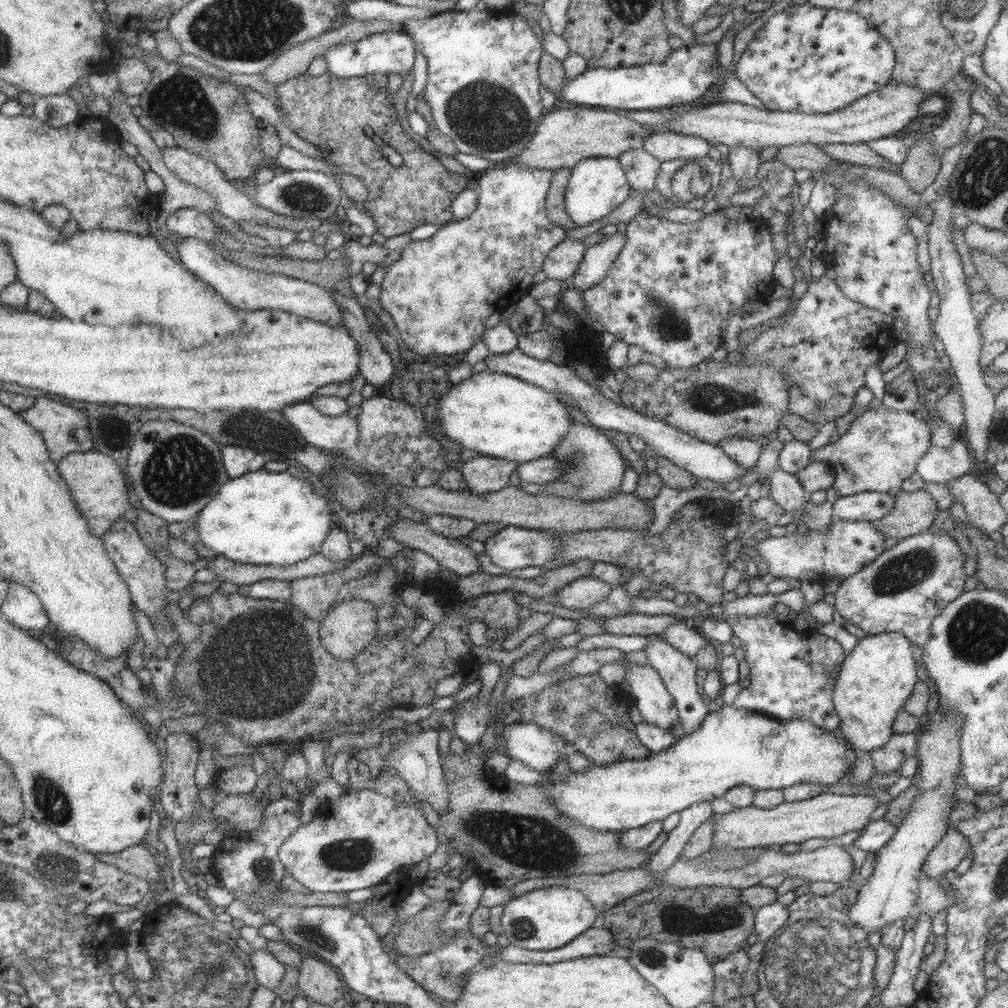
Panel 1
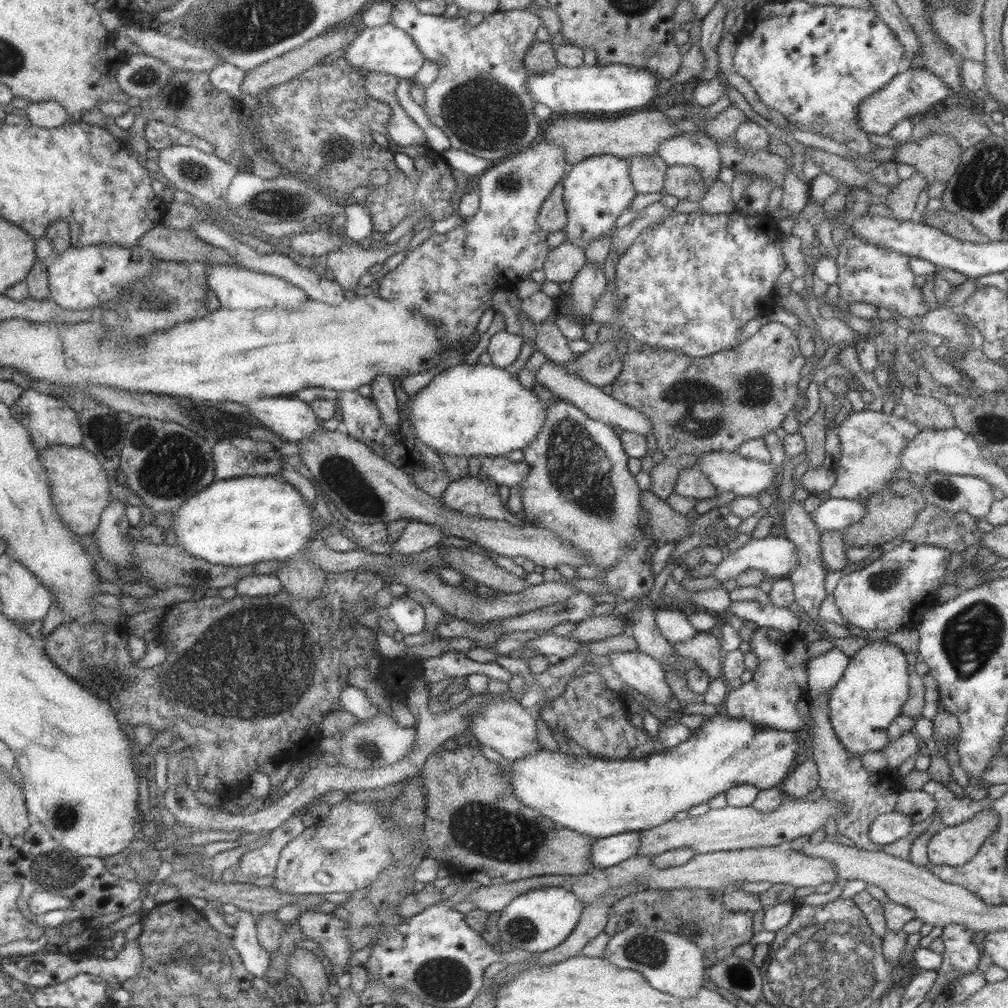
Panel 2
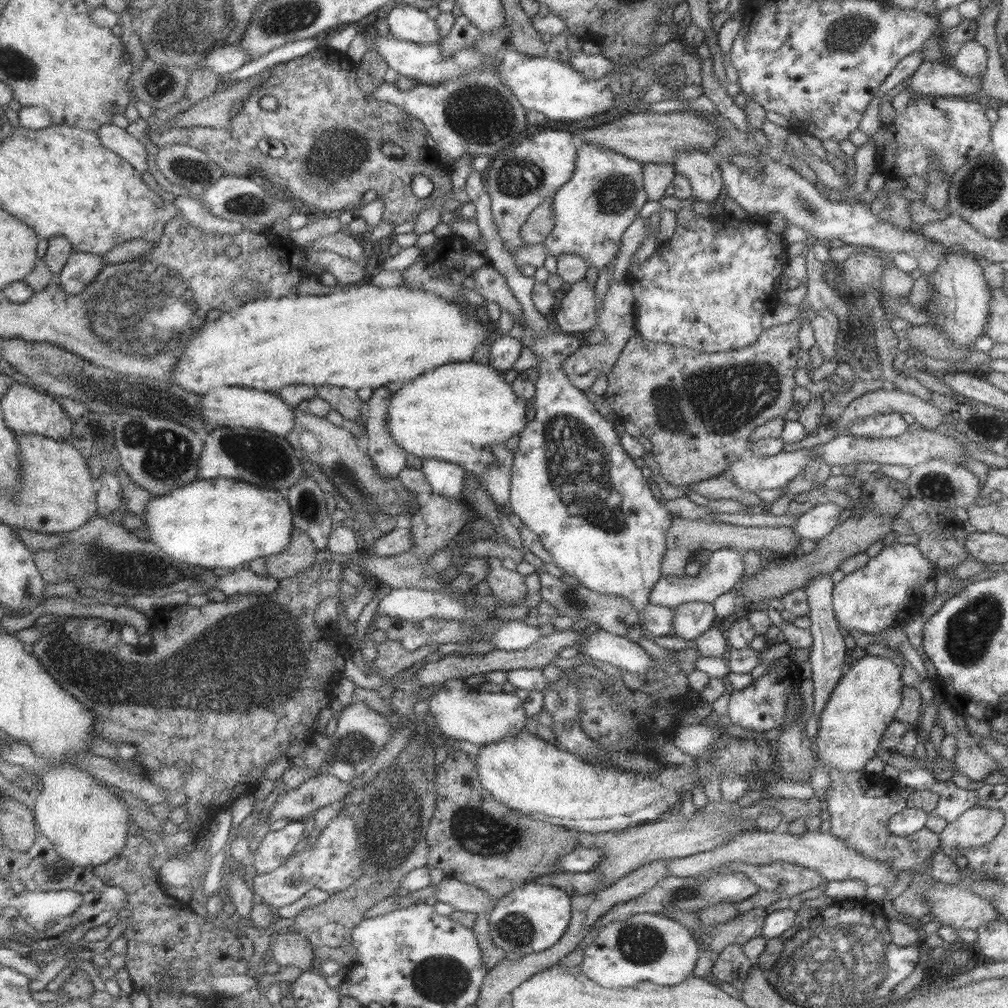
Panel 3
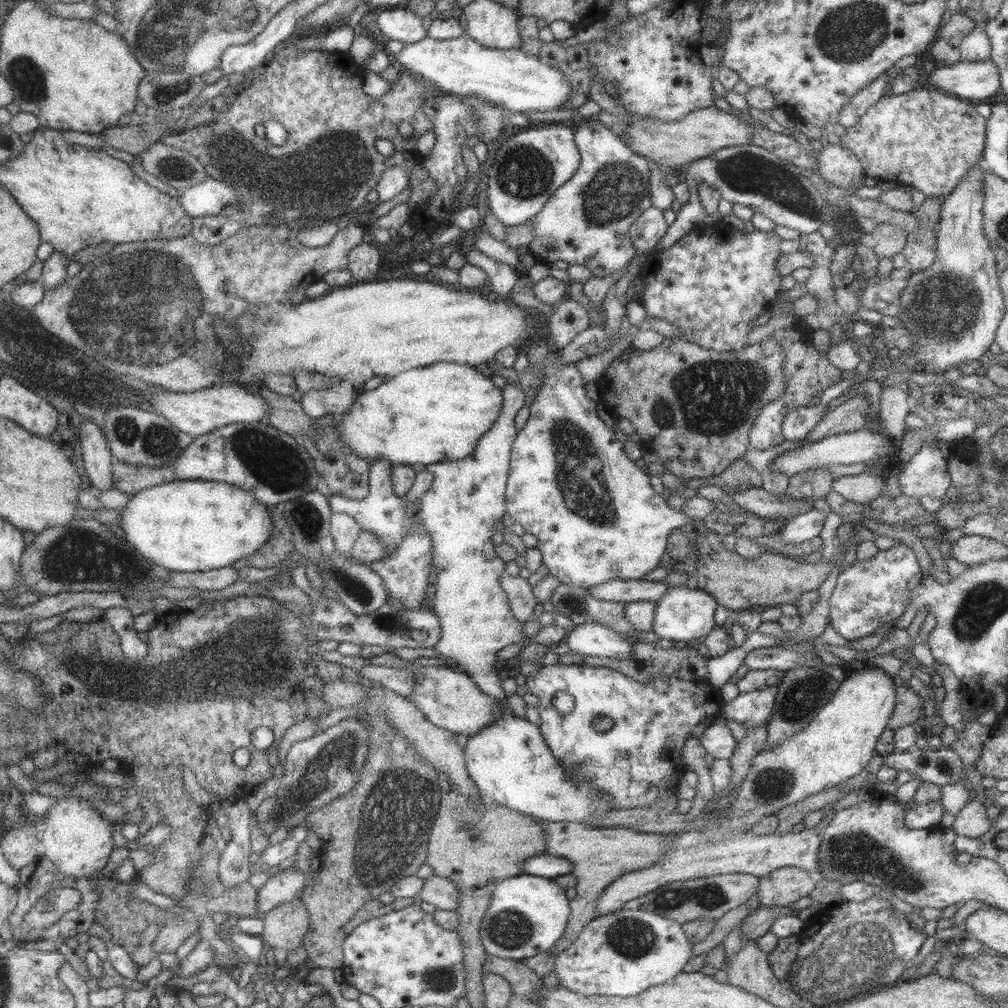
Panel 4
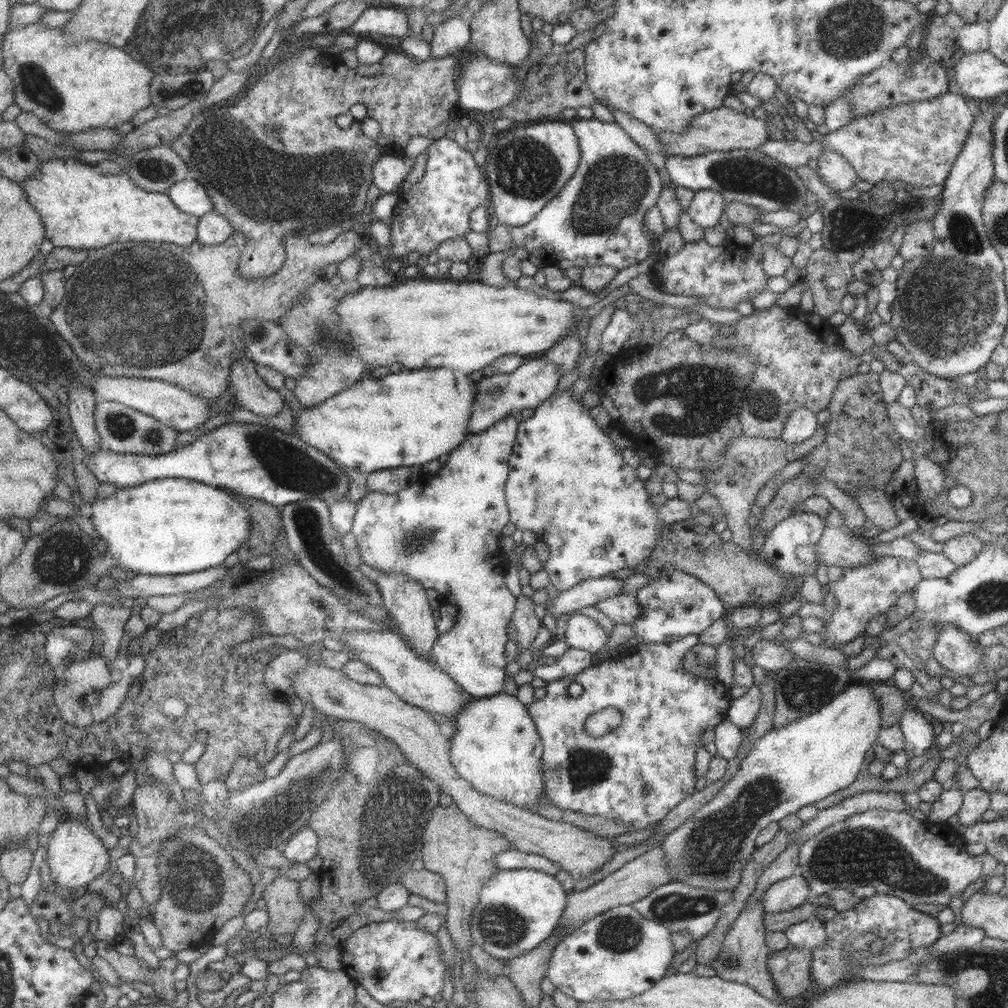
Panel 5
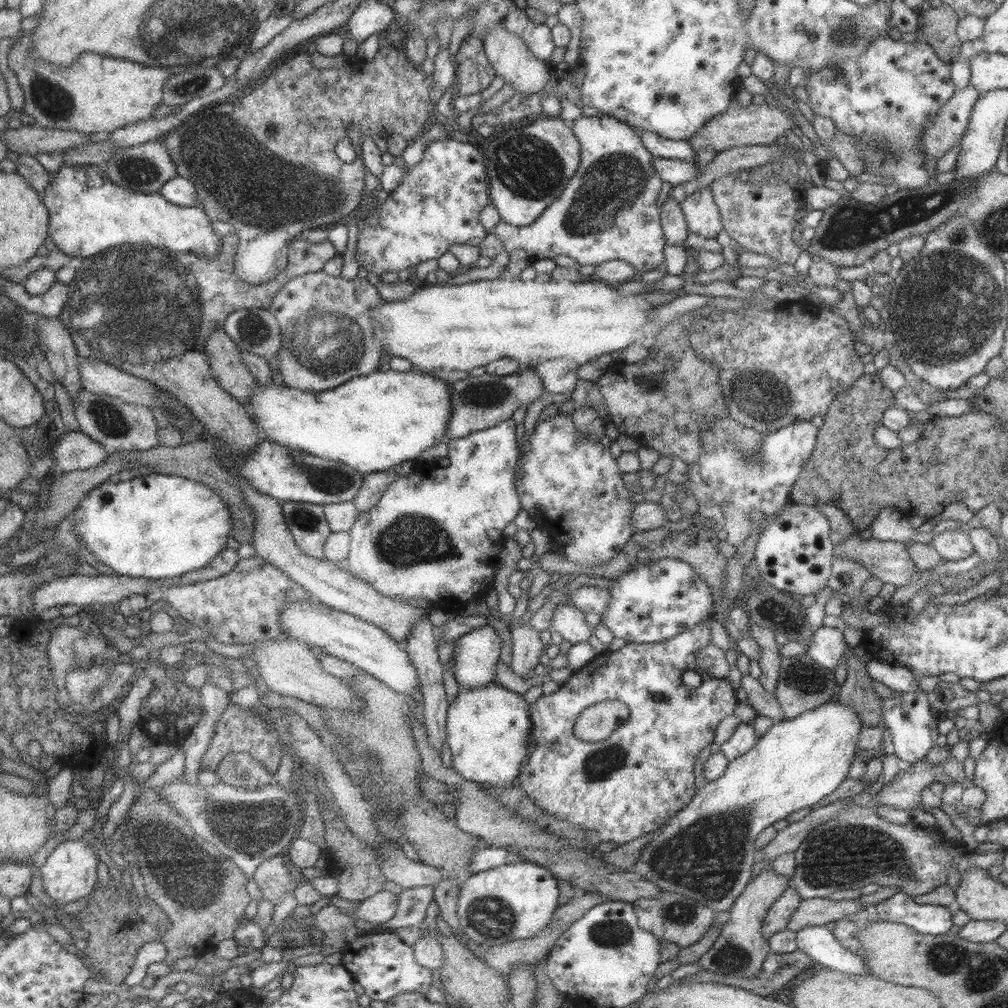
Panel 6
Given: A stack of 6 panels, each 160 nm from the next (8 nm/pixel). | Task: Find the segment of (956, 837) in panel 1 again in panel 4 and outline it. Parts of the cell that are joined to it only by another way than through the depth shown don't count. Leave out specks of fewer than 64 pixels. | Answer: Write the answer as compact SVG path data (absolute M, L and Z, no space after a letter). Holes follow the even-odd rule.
M975 797L960 808L949 827L956 836L977 838L991 828L993 821L987 818L983 799Z

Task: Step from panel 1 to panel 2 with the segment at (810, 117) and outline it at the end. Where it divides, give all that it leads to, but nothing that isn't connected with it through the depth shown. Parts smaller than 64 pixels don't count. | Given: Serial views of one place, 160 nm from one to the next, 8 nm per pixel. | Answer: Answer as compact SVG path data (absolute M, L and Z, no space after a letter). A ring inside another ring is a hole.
M925 68L908 69L903 73L898 73L883 88L879 88L879 92L863 100L858 105L854 122L865 134L887 135L889 130L903 118L909 119L915 114L926 113L935 103L943 103L951 99L953 99L951 89L933 73Z

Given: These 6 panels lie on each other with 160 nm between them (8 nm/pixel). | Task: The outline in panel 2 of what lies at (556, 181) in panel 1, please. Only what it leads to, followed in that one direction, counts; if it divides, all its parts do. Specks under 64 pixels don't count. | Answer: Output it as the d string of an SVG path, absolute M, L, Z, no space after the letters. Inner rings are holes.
M559 180L552 186L549 196L542 202L537 215L537 224L545 232L561 230L567 222L567 215L562 199L563 183Z

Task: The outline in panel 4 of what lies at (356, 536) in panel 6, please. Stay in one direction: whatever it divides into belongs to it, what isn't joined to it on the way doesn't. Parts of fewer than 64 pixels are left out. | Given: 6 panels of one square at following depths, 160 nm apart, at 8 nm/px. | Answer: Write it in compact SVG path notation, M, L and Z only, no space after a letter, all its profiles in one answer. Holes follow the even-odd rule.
M506 383L502 388L503 404L493 426L483 433L475 445L472 454L461 460L441 461L433 464L426 464L425 470L431 473L431 484L426 494L417 501L405 501L402 497L395 495L392 489L390 472L394 464L385 459L375 459L368 466L368 493L361 500L351 500L343 496L331 495L328 500L332 513L343 513L351 516L360 532L371 532L371 536L377 538L381 548L388 552L387 557L397 550L401 540L411 532L411 528L425 528L429 540L431 540L431 570L437 572L437 588L432 599L426 600L426 595L422 597L420 608L432 609L433 614L440 619L441 635L439 641L433 647L437 652L437 658L446 658L448 665L455 670L461 670L477 685L477 688L496 698L500 703L505 702L506 695L501 690L497 671L500 663L497 662L495 654L505 646L511 644L521 644L525 641L525 636L521 632L520 623L509 610L507 599L499 578L504 573L505 562L497 557L494 552L495 546L491 542L492 535L499 530L497 522L505 514L504 502L508 466L512 444L517 434L515 428L515 413L523 406L524 392L515 383Z

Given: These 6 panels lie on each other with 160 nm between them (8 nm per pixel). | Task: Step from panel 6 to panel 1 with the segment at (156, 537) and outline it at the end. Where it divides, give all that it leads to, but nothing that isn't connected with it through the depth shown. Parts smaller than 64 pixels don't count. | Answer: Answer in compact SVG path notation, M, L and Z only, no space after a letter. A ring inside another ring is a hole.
M259 469L227 480L219 488L217 496L199 511L199 515L189 525L195 528L199 544L215 552L216 557L224 556L227 560L239 564L283 567L319 553L323 539L327 537L333 524L329 500L327 493L319 486L313 486L311 482L307 484L287 472L267 472Z

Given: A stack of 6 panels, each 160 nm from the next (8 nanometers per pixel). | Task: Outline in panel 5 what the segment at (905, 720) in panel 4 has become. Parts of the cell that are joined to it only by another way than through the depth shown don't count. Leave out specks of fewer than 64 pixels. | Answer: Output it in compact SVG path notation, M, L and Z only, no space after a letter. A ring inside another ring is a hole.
M870 682L868 687L875 693L880 704L881 726L897 725L912 702L900 688L886 682Z

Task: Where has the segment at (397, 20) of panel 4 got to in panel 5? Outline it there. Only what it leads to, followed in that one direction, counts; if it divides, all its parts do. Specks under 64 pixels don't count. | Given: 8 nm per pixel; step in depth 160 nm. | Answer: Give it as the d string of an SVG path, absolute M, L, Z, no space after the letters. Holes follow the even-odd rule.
M374 3L359 15L359 19L353 22L349 31L355 35L377 33L387 37L405 39L409 37L406 10L396 6L384 8Z

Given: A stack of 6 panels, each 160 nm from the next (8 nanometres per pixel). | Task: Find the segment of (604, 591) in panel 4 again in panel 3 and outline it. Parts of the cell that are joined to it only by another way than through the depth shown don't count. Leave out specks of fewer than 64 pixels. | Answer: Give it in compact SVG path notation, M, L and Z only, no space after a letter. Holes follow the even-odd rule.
M729 548L711 551L709 558L701 565L696 576L660 576L651 589L649 603L666 606L670 609L686 602L712 603L717 596L735 588L735 584L743 572L743 551L730 550Z

